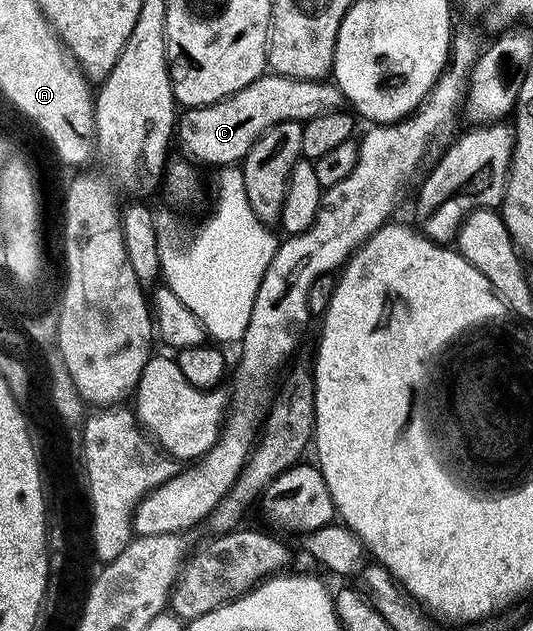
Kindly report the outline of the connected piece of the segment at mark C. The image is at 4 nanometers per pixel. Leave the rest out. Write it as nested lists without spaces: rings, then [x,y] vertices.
[[[266,72],[251,84],[247,84],[247,88],[243,88],[223,100],[213,102],[210,106],[195,106],[186,109],[176,123],[175,138],[176,141],[181,141],[181,150],[185,153],[182,155],[186,159],[192,160],[202,167],[205,165],[217,166],[216,168],[229,168],[245,159],[250,148],[272,126],[278,126],[280,122],[299,122],[304,124],[320,114],[329,114],[332,110],[342,109],[346,102],[346,98],[333,80],[285,78],[281,74]]]

